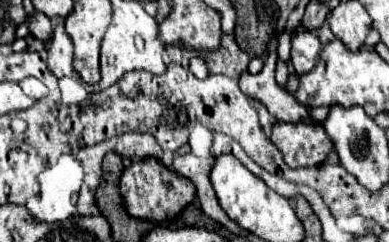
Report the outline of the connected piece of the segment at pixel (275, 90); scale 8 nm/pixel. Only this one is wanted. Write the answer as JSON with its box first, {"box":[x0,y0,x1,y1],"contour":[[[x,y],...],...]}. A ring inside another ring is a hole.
{"box":[238,36,312,122],"contour":[[[274,36],[272,42],[268,44],[268,56],[264,62],[264,68],[254,76],[248,72],[242,72],[238,86],[246,96],[260,100],[268,108],[268,112],[276,116],[276,120],[280,122],[300,122],[300,120],[312,122],[306,106],[300,104],[290,92],[286,92],[274,80],[276,48],[278,48],[278,36]]]}

